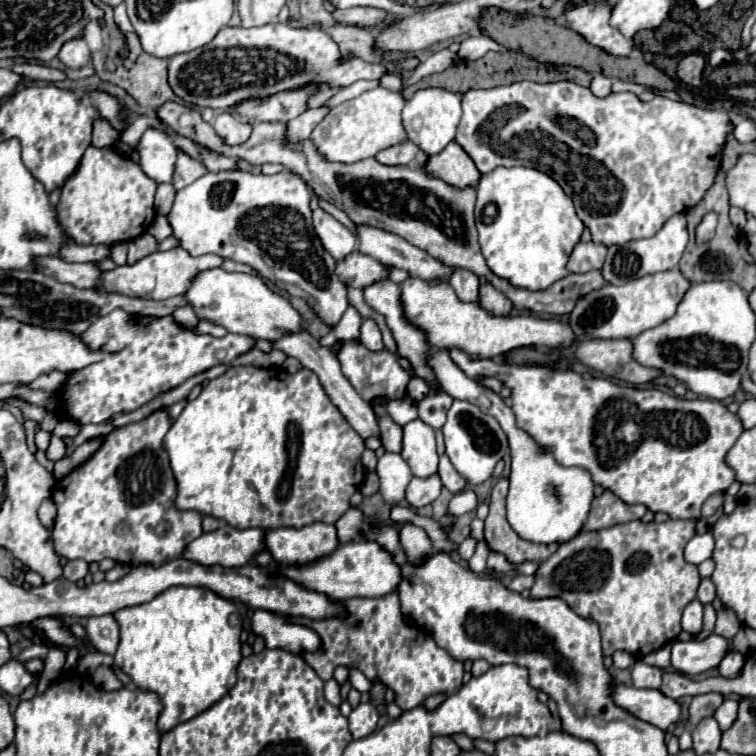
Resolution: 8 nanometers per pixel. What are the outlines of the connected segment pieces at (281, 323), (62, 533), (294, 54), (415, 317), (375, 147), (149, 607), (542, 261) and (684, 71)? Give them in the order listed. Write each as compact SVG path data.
M207 269L193 277L191 287L183 293L187 305L193 307L199 319L225 327L229 333L249 335L253 339L277 337L277 333L301 331L301 315L289 305L287 299L271 291L259 275L229 273L223 269Z
M161 409L139 423L119 427L105 437L105 443L83 465L57 481L53 489L53 501L57 505L53 543L57 555L69 561L83 559L87 563L109 557L131 567L141 563L163 565L165 561L181 557L183 549L203 533L201 515L197 511L179 511L173 505L177 485L173 485L173 473L169 473L169 457L165 457L165 449L161 449L169 425L171 421Z
M269 23L263 27L225 27L211 43L189 53L181 53L169 61L169 85L171 89L191 105L199 109L211 107L213 111L231 111L237 103L247 99L271 97L279 91L295 91L307 85L319 87L347 87L359 79L379 79L387 69L383 65L361 61L359 57L345 57L337 43L323 29L293 29L285 23Z
M412 277L406 279L401 285L401 305L403 317L427 335L427 345L433 349L461 349L469 355L489 359L525 345L557 347L577 343L577 337L569 333L569 325L565 325L565 321L545 321L533 315L493 317L485 313L479 303L461 303L453 289L447 283L441 285L439 279L430 282Z
M377 87L365 91L363 95L341 103L339 107L331 109L325 119L311 131L309 139L317 147L317 151L333 163L355 163L367 157L375 157L381 149L397 145L405 141L405 129L401 125L401 109L405 99L401 93Z
M179 585L169 587L149 603L121 609L113 617L121 629L115 665L123 673L127 673L139 689L151 691L159 697L159 701L163 703L163 711L159 715L157 727L161 733L167 733L175 725L197 717L213 703L217 703L237 683L237 665L241 661L241 615L233 601L225 601L209 589Z
M497 167L491 173L483 175L477 187L477 203L475 203L475 225L479 231L481 253L489 265L489 269L507 279L511 285L523 289L547 289L553 281L565 277L565 261L577 245L585 225L577 217L573 201L565 195L565 191L553 181L549 175L529 169L529 167Z
M689 55L679 63L679 79L687 83L687 77L701 77L701 71L705 67L705 57L703 55Z

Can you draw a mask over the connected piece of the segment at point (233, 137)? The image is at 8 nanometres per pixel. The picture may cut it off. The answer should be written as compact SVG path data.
M215 113L211 125L227 145L239 145L251 135L251 125L245 119L239 119L231 113Z

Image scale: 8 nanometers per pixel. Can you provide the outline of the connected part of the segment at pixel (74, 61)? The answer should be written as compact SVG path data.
M85 39L67 41L67 43L61 47L61 51L59 51L57 57L59 57L67 67L71 67L71 69L81 69L81 67L85 67L85 65L91 61L91 53L89 53L89 49L87 49Z

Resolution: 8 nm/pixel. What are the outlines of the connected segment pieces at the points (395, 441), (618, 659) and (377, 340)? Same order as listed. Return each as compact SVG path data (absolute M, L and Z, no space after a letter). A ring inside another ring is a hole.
M377 401L373 405L373 409L377 413L377 419L379 419L383 449L391 451L391 453L401 453L401 449L403 449L403 427L399 427L397 423L393 423L385 415L385 407L387 407L387 403L383 403L383 401Z
M616 651L612 655L613 666L620 669L627 669L631 667L635 661L634 655L627 653L626 651Z
M365 319L361 325L361 343L369 351L381 351L383 349L383 339L377 323L373 319Z

